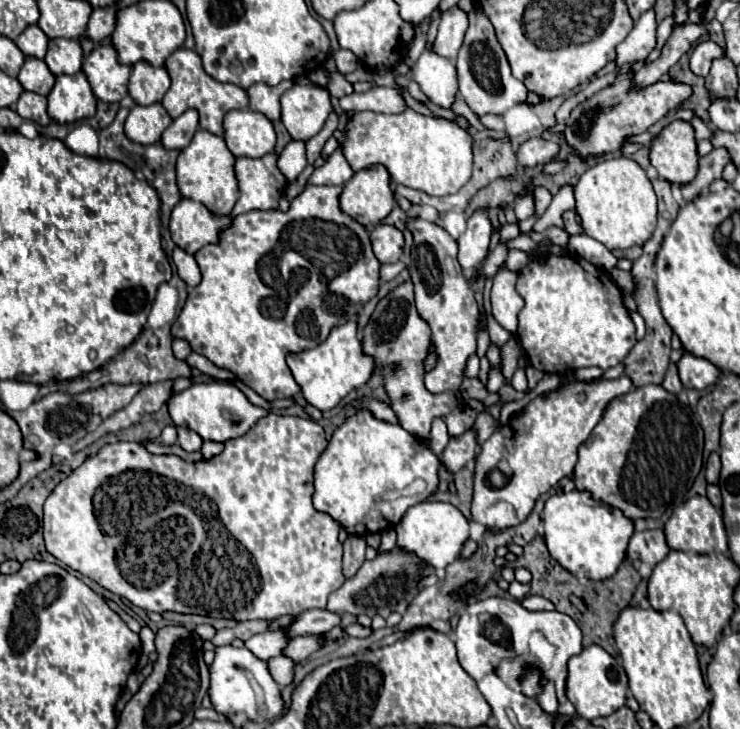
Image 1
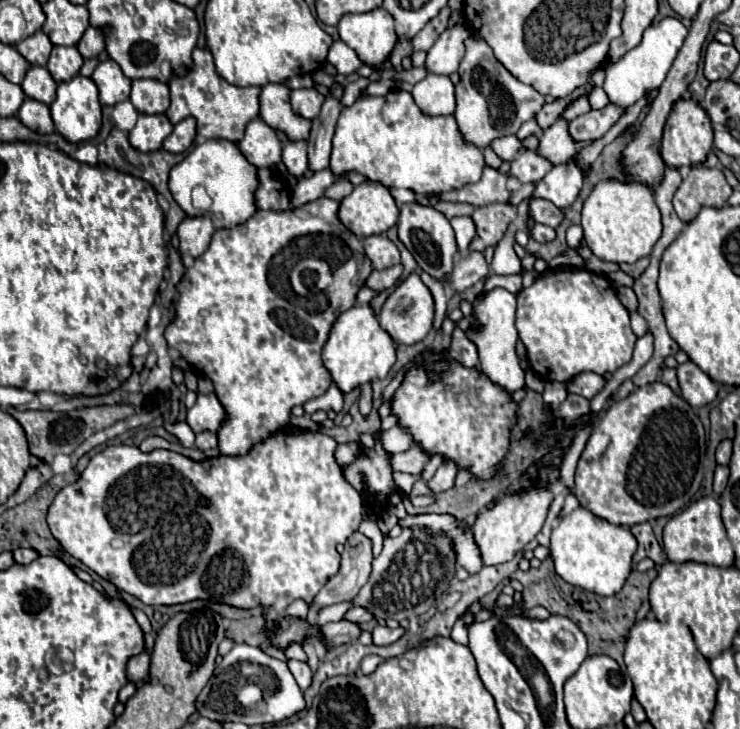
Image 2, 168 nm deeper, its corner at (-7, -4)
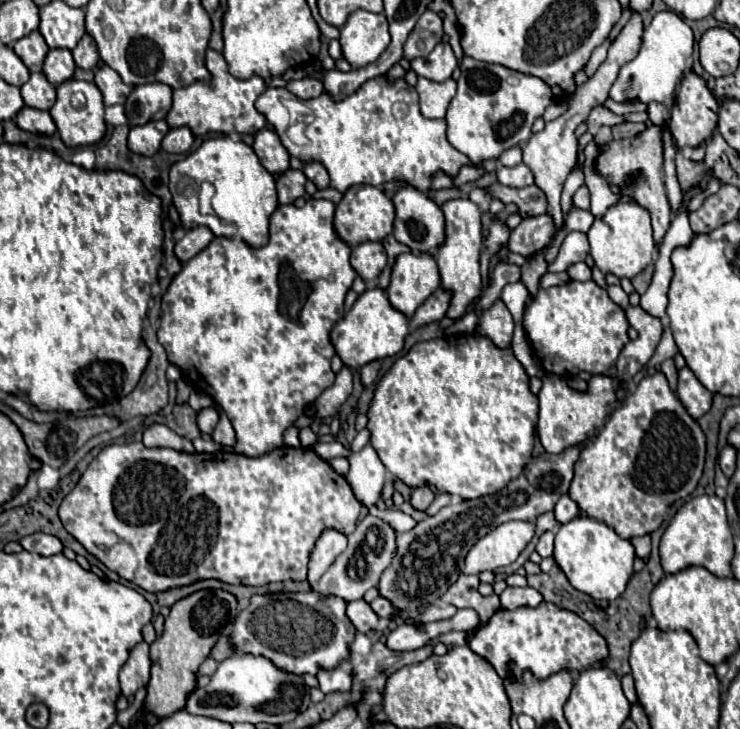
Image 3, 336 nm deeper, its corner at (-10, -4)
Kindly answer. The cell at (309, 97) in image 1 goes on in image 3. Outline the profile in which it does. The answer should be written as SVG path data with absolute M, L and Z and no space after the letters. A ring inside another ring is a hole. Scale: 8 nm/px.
M303 77L297 81L289 81L287 89L297 95L299 99L311 99L311 97L319 97L319 93L323 93L323 83L315 77Z

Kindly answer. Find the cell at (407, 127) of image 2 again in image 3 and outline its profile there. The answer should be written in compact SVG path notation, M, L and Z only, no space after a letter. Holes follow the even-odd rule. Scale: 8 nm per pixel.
M379 75L367 79L355 93L347 95L341 101L333 101L327 91L317 99L303 101L315 115L315 121L305 129L305 135L311 141L311 145L305 147L295 145L287 137L289 113L281 105L281 99L291 99L291 93L287 89L269 87L255 101L255 109L265 115L265 119L293 157L301 159L303 163L321 163L329 171L331 187L341 193L359 183L379 187L395 179L403 179L409 185L427 191L431 187L433 173L445 171L447 175L455 177L459 173L459 167L471 163L447 141L445 119L425 119L421 115L419 95L411 85L405 83L405 79L387 81L385 75Z

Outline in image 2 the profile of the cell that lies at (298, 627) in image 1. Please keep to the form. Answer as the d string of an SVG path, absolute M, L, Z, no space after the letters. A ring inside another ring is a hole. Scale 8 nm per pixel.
M350 607L350 609L346 611L344 619L346 619L346 621L350 621L350 623L356 623L356 625L360 625L360 623L366 623L366 621L370 621L370 619L372 619L372 615L370 615L366 609L360 609L360 607Z

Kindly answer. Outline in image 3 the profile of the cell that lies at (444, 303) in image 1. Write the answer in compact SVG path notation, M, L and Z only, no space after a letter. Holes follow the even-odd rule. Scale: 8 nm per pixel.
M407 185L401 191L393 195L395 205L395 225L393 235L399 243L405 243L413 253L433 253L439 247L439 241L443 241L443 213L439 213L439 205L427 197L427 193Z

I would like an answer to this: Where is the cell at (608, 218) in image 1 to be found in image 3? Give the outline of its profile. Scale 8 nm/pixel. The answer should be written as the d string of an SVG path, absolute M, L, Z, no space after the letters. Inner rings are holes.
M617 203L615 207L609 207L601 219L595 219L587 235L591 243L591 257L595 259L595 265L603 275L611 273L619 279L623 277L633 279L653 261L655 243L653 243L651 217L637 203Z

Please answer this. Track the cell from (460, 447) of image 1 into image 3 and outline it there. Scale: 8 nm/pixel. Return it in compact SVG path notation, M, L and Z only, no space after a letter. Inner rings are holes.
M423 487L423 489L415 489L415 491L411 493L409 503L411 503L411 507L413 507L413 509L425 511L425 509L431 505L433 497L435 497L435 495L433 495L433 491L431 491L431 489L427 489L427 487Z

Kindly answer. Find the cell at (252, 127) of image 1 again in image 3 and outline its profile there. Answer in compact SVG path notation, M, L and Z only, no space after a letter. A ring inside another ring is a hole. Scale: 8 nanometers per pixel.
M261 129L255 135L255 143L253 149L261 161L261 165L269 171L269 173L283 173L289 169L289 153L287 149L281 145L279 137L275 131L271 129Z

